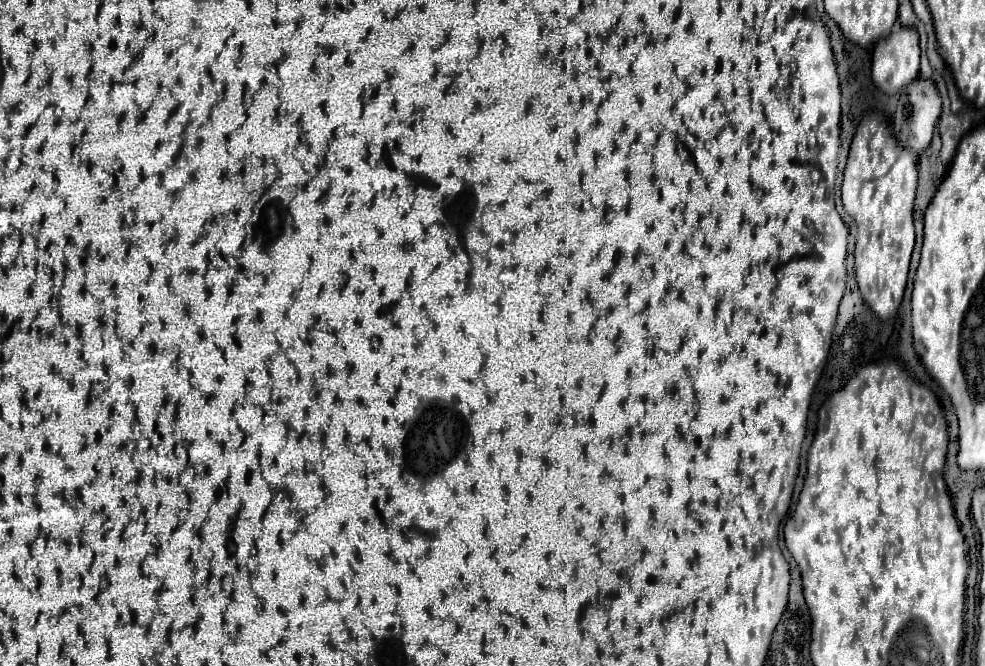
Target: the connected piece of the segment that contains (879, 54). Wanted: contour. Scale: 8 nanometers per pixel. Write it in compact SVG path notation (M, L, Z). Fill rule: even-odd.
M896 26L888 40L880 40L872 56L872 80L888 96L918 78L920 44L910 28Z

